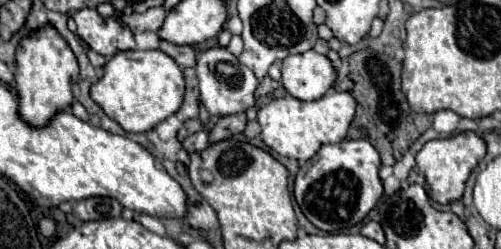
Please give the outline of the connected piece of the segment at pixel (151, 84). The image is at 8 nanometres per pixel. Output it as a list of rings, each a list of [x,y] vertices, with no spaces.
[[[160,49],[118,51],[104,65],[104,75],[92,85],[92,99],[128,133],[146,133],[174,115],[182,105],[184,77],[172,57]]]

